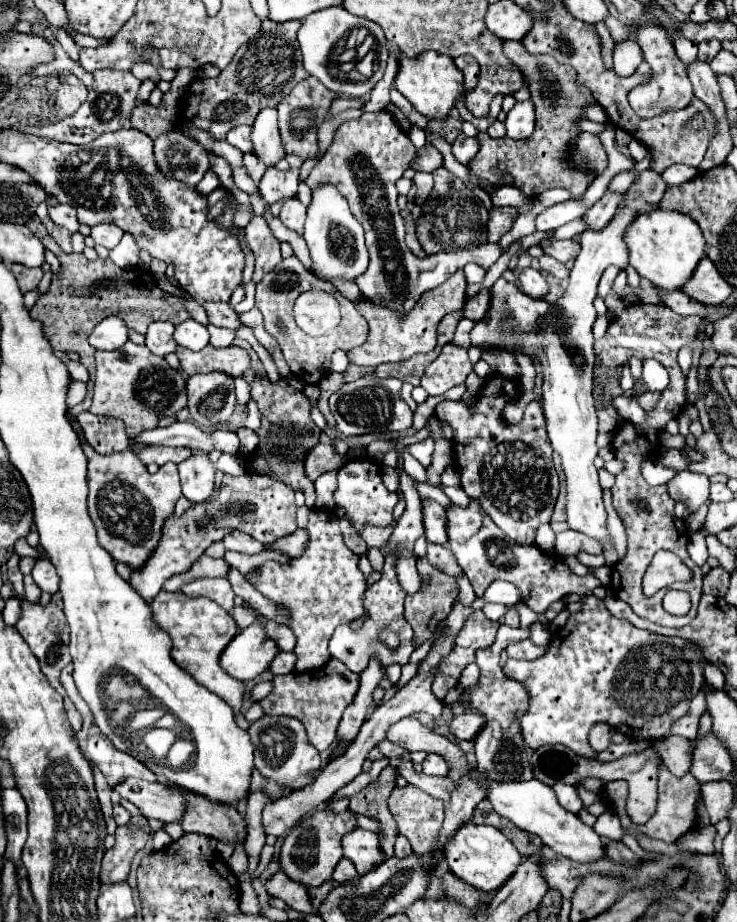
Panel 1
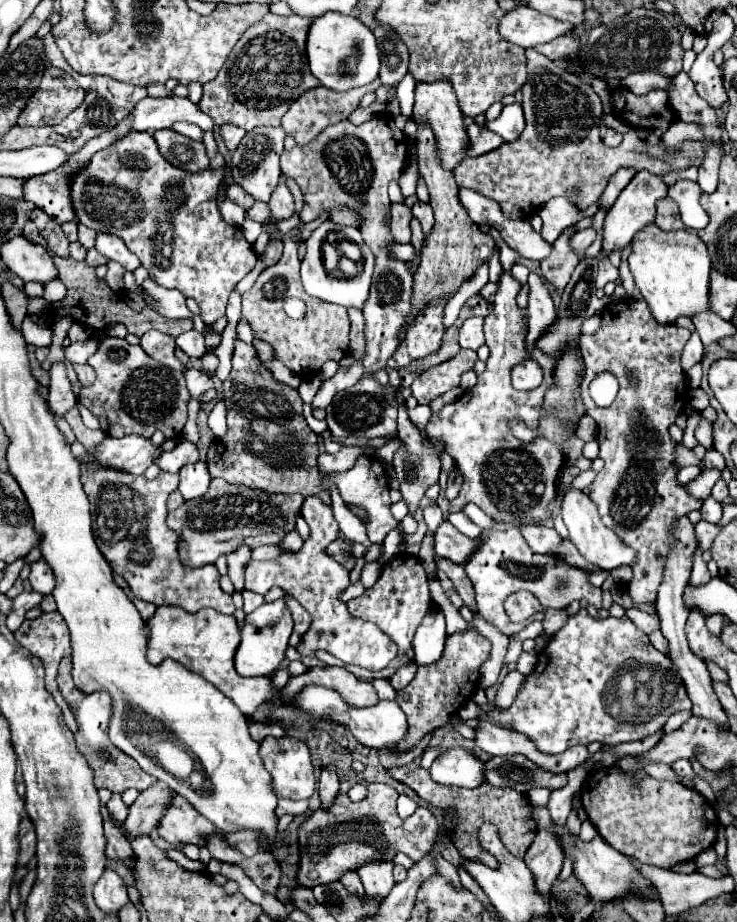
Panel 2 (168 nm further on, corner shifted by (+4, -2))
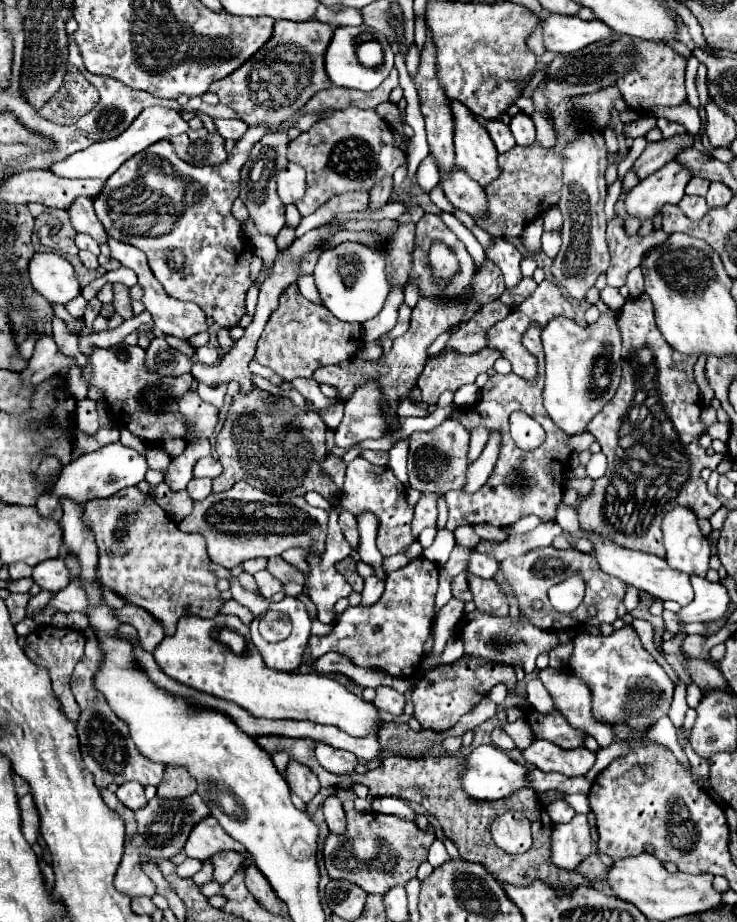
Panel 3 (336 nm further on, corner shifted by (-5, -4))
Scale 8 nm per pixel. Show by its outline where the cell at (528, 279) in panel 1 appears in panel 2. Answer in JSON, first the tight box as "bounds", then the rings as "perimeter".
{"bounds":[527,272,557,344],"perimeter":[[[531,272],[529,274],[529,304],[527,304],[527,318],[529,318],[529,330],[527,330],[527,342],[533,344],[539,334],[543,334],[555,320],[557,312],[553,306],[553,300],[549,296],[549,290],[545,282]]]}

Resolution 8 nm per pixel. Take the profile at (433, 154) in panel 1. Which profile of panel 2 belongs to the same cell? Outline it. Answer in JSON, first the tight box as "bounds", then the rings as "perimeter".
{"bounds":[413,78,467,170],"perimeter":[[[447,78],[435,80],[435,82],[417,82],[415,88],[415,104],[413,104],[413,120],[419,124],[427,124],[435,134],[435,150],[439,154],[441,166],[445,170],[453,170],[463,158],[465,158],[465,146],[467,146],[467,134],[463,124],[463,114],[459,110],[455,92],[451,88],[451,82]]]}

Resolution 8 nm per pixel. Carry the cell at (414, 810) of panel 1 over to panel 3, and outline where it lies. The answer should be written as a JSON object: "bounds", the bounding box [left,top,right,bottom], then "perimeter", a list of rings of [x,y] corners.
{"bounds":[324,800,434,896],"perimeter":[[[352,800],[344,802],[348,830],[342,836],[330,834],[324,844],[326,870],[332,880],[348,880],[368,894],[384,896],[392,886],[404,886],[416,876],[418,866],[426,860],[428,848],[434,842],[432,832],[422,832],[416,824],[396,816],[374,814],[374,820],[360,820]]]}

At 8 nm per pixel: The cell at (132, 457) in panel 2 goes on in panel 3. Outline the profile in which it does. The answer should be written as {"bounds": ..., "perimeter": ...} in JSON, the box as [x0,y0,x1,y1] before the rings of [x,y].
{"bounds":[36,442,148,522],"perimeter":[[[116,442],[116,444],[106,444],[106,446],[102,446],[102,448],[96,450],[96,452],[82,454],[80,458],[72,460],[72,462],[60,472],[56,484],[38,498],[38,504],[36,504],[38,514],[44,516],[44,518],[52,518],[52,520],[60,522],[60,518],[62,518],[60,500],[62,500],[62,498],[70,498],[70,500],[76,502],[78,506],[84,506],[84,504],[86,504],[88,500],[92,500],[92,498],[108,498],[108,496],[116,494],[116,492],[122,490],[122,488],[136,486],[138,482],[144,480],[146,470],[148,470],[146,458],[140,456],[136,450],[126,448],[126,446],[122,446],[120,442]]]}

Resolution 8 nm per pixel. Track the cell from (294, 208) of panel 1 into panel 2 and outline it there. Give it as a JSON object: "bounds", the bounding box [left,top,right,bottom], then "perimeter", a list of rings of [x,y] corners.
{"bounds":[269,182,295,220],"perimeter":[[[279,182],[279,186],[275,188],[271,200],[269,200],[269,208],[273,214],[273,220],[287,220],[295,214],[295,202],[293,202],[293,194],[289,192],[289,188]]]}

